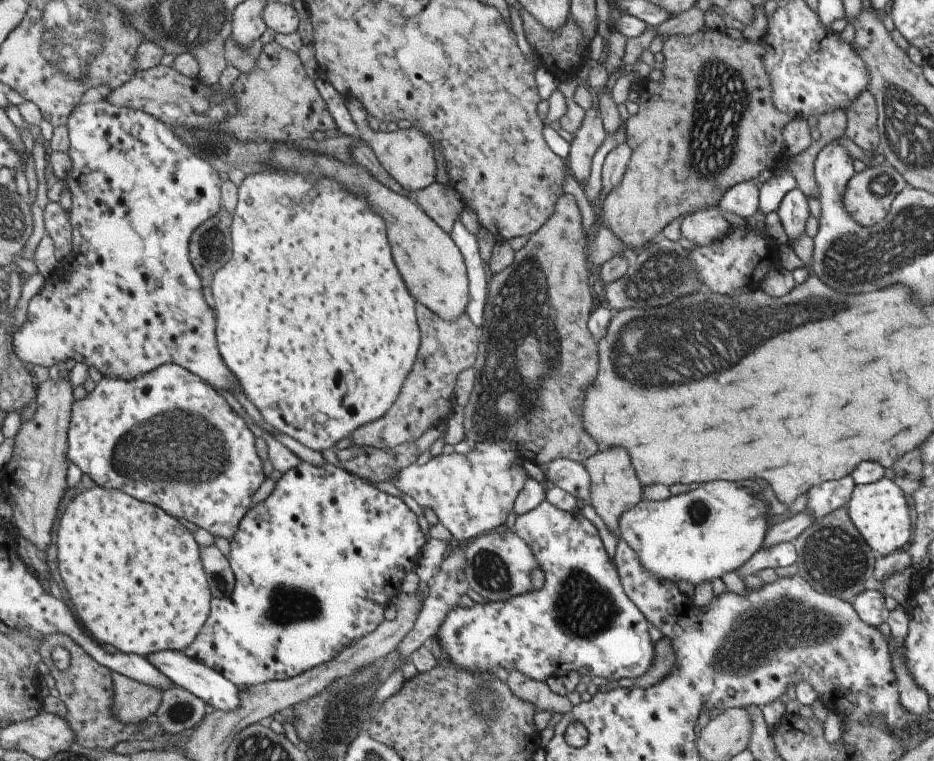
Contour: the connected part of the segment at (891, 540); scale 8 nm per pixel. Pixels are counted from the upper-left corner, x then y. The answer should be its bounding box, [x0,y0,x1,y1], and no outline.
[847,477,911,556]

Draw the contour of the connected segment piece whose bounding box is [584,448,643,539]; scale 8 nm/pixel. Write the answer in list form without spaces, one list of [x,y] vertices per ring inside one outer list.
[[[604,448],[596,454],[589,456],[584,464],[590,480],[592,480],[592,488],[590,489],[590,503],[594,507],[596,514],[602,518],[602,522],[606,524],[608,532],[612,532],[612,536],[620,539],[618,532],[618,518],[627,510],[634,508],[642,498],[642,485],[638,482],[634,468],[630,464],[630,458],[626,456],[624,450],[614,450],[614,448]]]

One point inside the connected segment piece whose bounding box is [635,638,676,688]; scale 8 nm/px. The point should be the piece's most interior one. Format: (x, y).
(664, 662)

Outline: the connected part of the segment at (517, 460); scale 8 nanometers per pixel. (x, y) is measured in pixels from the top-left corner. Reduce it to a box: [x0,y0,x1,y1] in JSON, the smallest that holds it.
[389,440,529,540]

